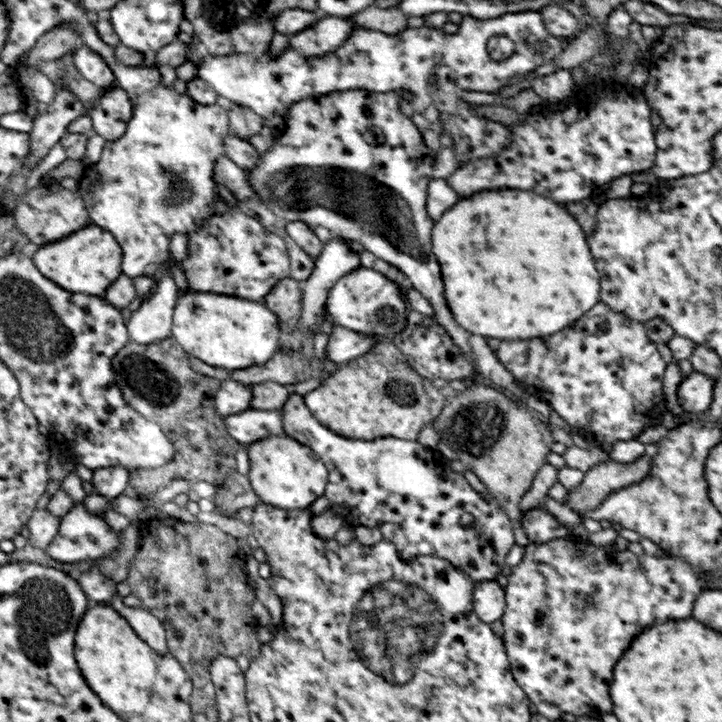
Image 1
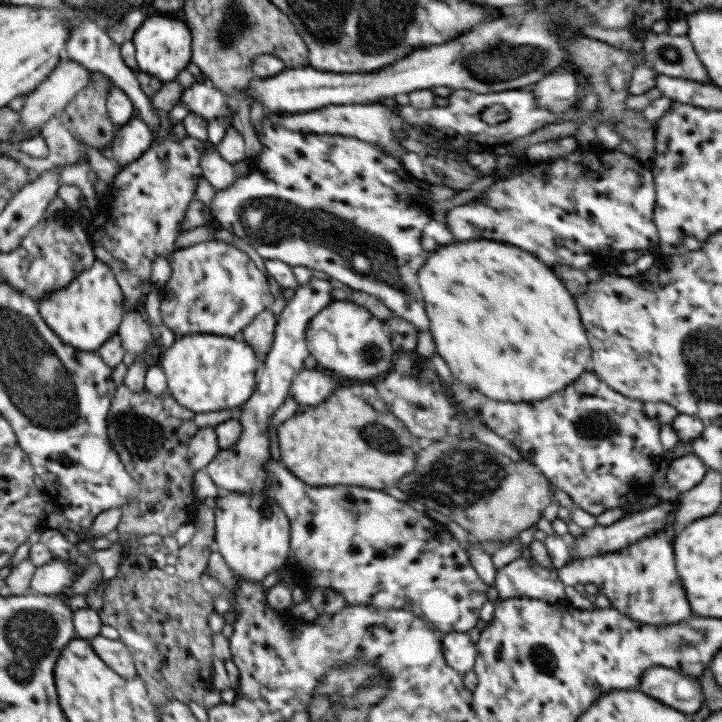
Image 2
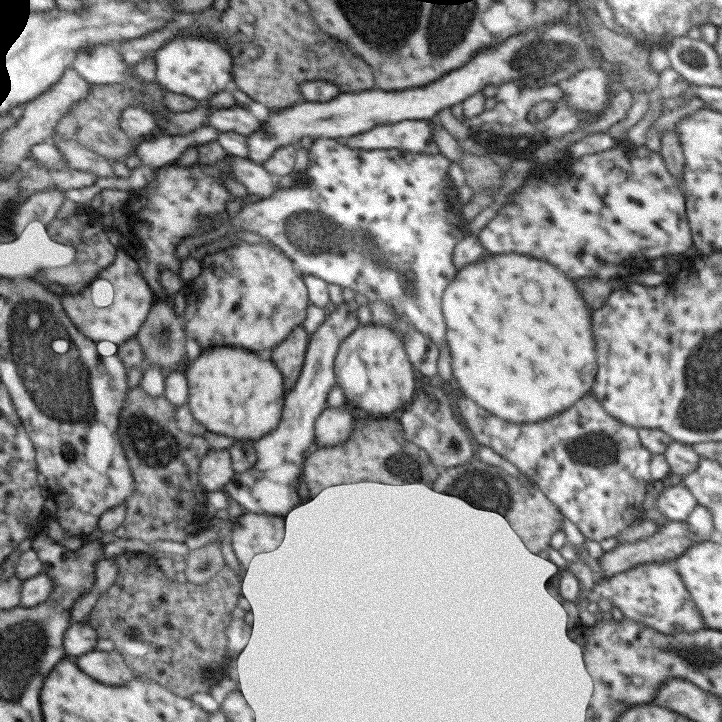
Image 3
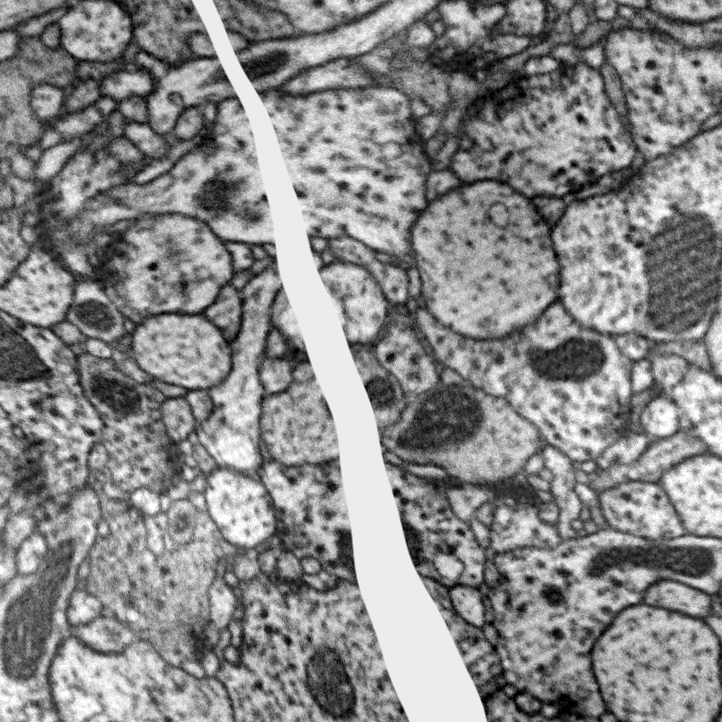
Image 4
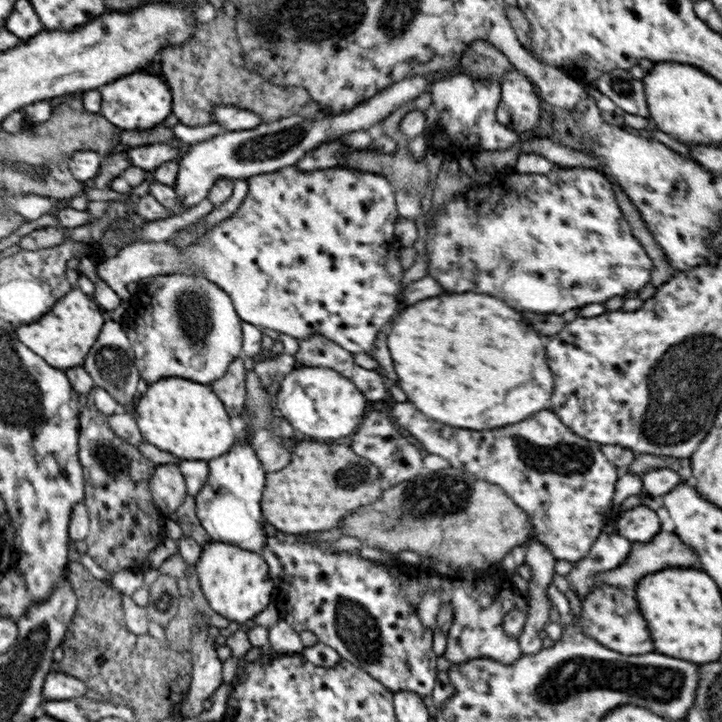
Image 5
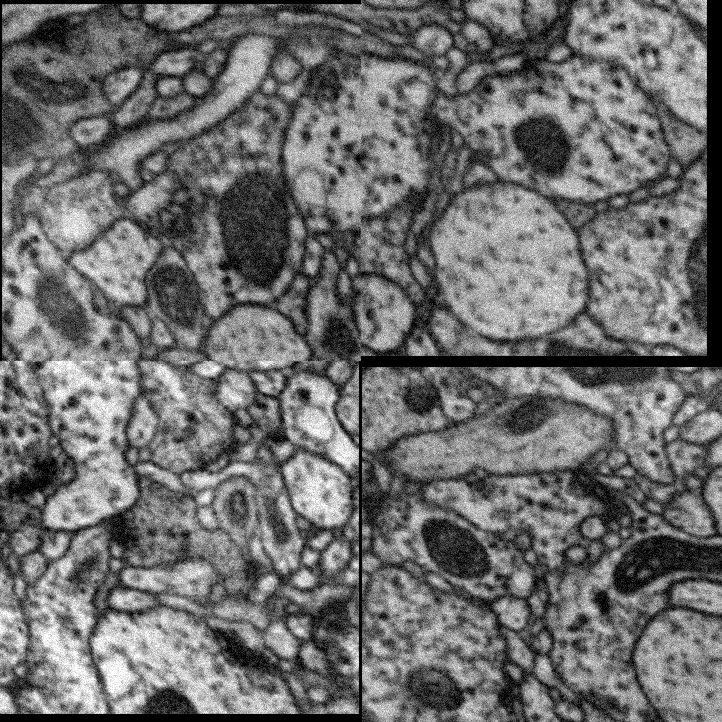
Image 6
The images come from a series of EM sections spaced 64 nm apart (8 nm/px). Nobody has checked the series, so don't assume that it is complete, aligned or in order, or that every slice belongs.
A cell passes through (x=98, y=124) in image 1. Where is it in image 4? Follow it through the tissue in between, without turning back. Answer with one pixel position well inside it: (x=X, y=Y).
(x=81, y=123)

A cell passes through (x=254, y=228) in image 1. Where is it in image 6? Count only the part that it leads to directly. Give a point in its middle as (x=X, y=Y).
(x=242, y=238)

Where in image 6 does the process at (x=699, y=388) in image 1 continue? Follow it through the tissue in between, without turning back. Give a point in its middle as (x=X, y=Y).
(x=709, y=426)

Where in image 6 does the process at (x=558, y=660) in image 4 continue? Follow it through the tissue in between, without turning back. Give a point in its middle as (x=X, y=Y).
(x=597, y=610)

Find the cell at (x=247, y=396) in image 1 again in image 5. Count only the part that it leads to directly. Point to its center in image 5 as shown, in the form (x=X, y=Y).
(x=167, y=489)

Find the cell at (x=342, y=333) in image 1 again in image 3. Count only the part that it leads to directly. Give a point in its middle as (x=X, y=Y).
(x=333, y=426)

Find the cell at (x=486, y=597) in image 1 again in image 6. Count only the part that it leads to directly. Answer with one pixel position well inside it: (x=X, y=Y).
(x=515, y=613)

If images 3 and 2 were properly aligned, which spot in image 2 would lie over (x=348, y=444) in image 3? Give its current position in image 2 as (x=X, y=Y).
(x=323, y=410)

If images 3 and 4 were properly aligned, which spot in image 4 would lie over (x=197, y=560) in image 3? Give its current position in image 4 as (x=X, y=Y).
(x=177, y=515)

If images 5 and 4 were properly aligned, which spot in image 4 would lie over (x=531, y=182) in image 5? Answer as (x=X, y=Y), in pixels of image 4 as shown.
(x=537, y=79)

